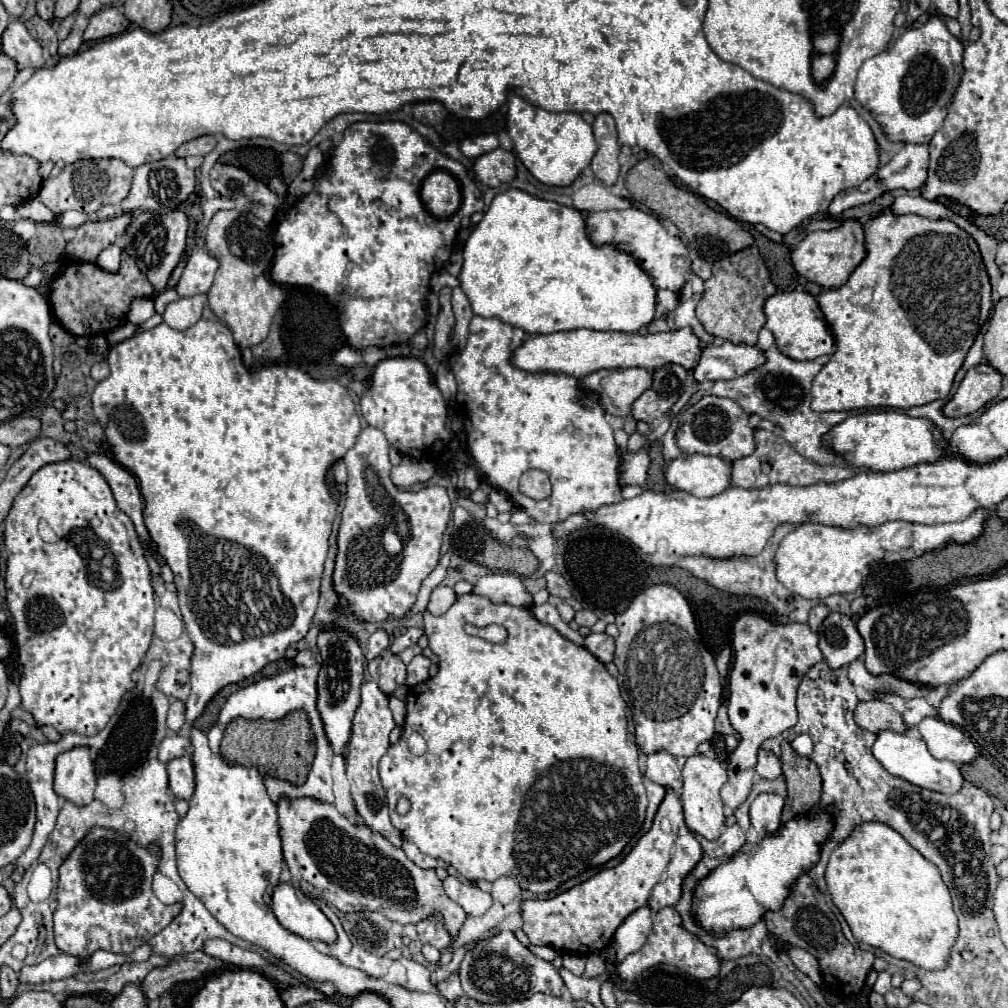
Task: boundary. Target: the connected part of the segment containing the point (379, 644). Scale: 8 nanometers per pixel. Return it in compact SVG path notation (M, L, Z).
M383 628L375 630L371 634L371 638L369 638L369 644L367 644L367 650L365 650L365 658L373 660L383 650L387 650L387 646L389 646L389 634L387 634L387 630L383 630Z

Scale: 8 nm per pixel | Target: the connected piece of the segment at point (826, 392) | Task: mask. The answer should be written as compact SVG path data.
M885 210L883 214L879 214L877 218L871 220L871 224L865 228L865 258L863 262L853 270L853 274L849 276L849 280L839 286L839 288L831 288L831 290L823 290L819 296L819 308L831 328L831 334L835 338L835 352L829 358L829 362L821 368L821 372L813 378L813 386L811 386L811 394L813 394L813 404L811 410L815 412L831 412L831 410L857 410L857 408L879 408L879 406L891 406L891 408L911 408L911 406L921 406L939 398L947 398L949 390L953 386L953 378L957 374L957 370L961 368L967 350L971 348L975 336L979 334L981 326L985 324L989 310L991 310L991 284L989 284L989 276L985 272L985 266L981 262L981 254L979 248L975 244L975 240L961 230L957 224L953 224L951 220L929 220L929 218L921 218L915 214L907 214L907 216L895 216L889 210Z

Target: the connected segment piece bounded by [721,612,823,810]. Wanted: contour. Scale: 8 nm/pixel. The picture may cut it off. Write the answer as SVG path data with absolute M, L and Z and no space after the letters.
M750 612L742 613L735 622L735 662L729 674L729 720L739 732L741 742L729 758L729 780L721 788L723 804L731 810L737 810L751 792L761 742L797 724L795 688L807 670L823 660L817 640L817 634L811 632L807 624L771 624L763 615Z

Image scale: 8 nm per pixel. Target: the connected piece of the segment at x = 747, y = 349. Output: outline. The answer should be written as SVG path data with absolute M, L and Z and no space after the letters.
M723 342L721 346L709 344L701 350L701 358L691 370L695 382L705 380L733 380L751 368L763 364L763 352L755 346Z

